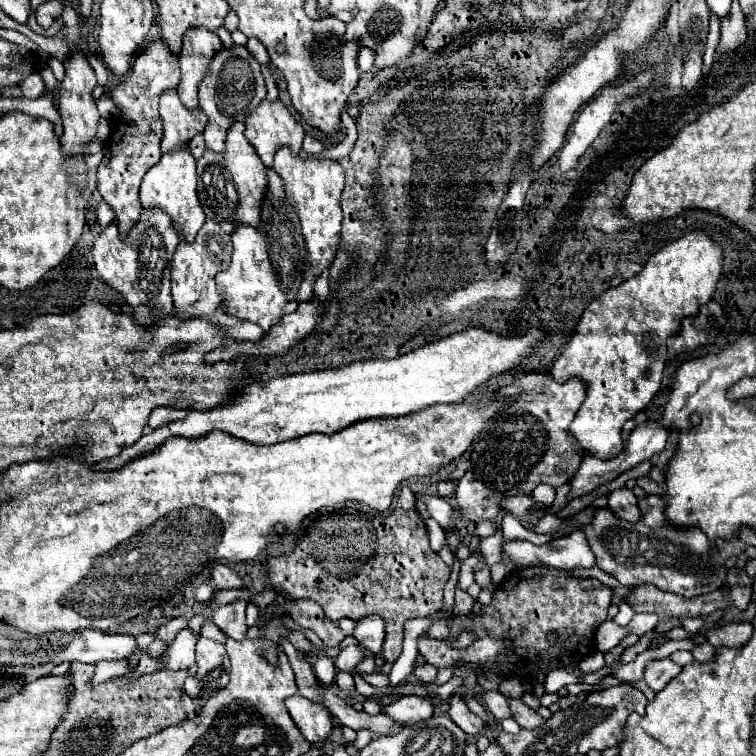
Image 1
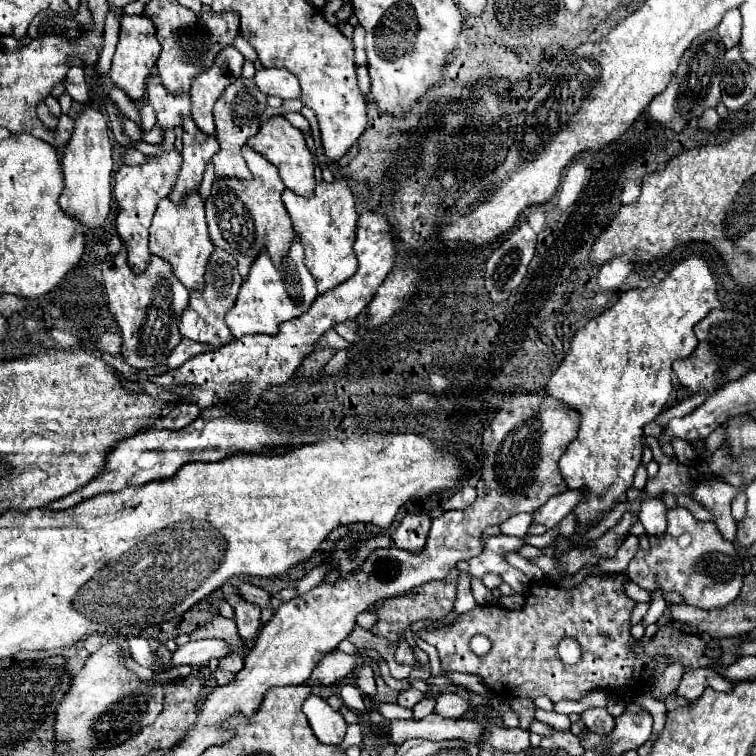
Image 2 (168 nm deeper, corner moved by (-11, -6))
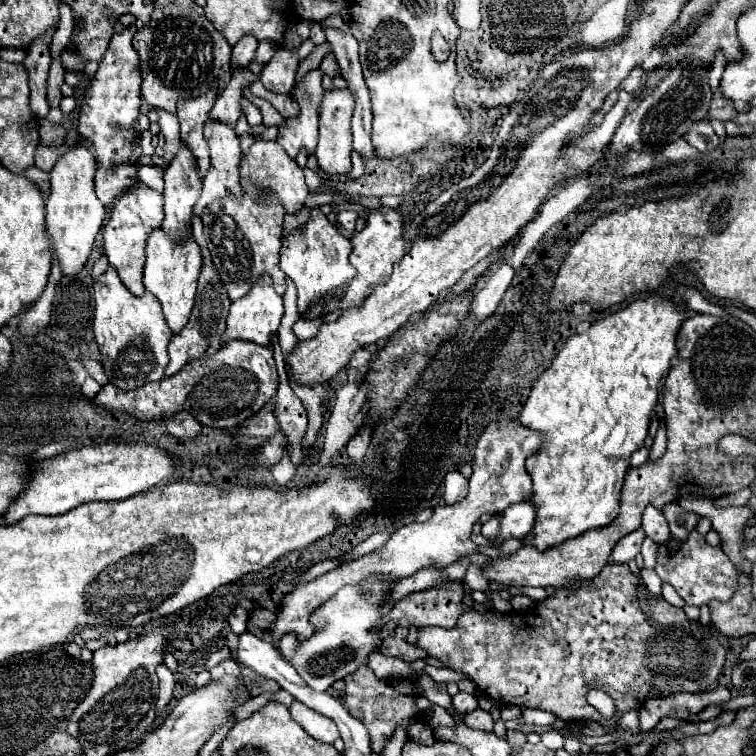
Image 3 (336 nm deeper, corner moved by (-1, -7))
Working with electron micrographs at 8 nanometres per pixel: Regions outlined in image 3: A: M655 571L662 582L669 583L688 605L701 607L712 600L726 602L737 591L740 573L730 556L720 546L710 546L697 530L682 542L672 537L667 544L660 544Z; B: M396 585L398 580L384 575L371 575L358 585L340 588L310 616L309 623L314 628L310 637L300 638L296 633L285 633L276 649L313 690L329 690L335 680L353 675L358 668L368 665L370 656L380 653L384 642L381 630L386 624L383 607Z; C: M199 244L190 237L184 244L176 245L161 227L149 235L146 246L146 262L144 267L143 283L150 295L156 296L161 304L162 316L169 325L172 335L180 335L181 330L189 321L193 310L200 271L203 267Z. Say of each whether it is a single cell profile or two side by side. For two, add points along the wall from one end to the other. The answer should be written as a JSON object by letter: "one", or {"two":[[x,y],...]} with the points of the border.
{"A":"one","B":"one","C":"one"}

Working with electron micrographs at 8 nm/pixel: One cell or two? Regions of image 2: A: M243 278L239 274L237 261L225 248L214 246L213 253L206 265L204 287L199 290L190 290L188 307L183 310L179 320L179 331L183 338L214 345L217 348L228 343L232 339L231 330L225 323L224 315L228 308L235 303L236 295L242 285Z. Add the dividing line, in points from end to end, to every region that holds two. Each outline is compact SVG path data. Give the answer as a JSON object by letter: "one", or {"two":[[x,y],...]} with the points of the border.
{"A":"one"}

